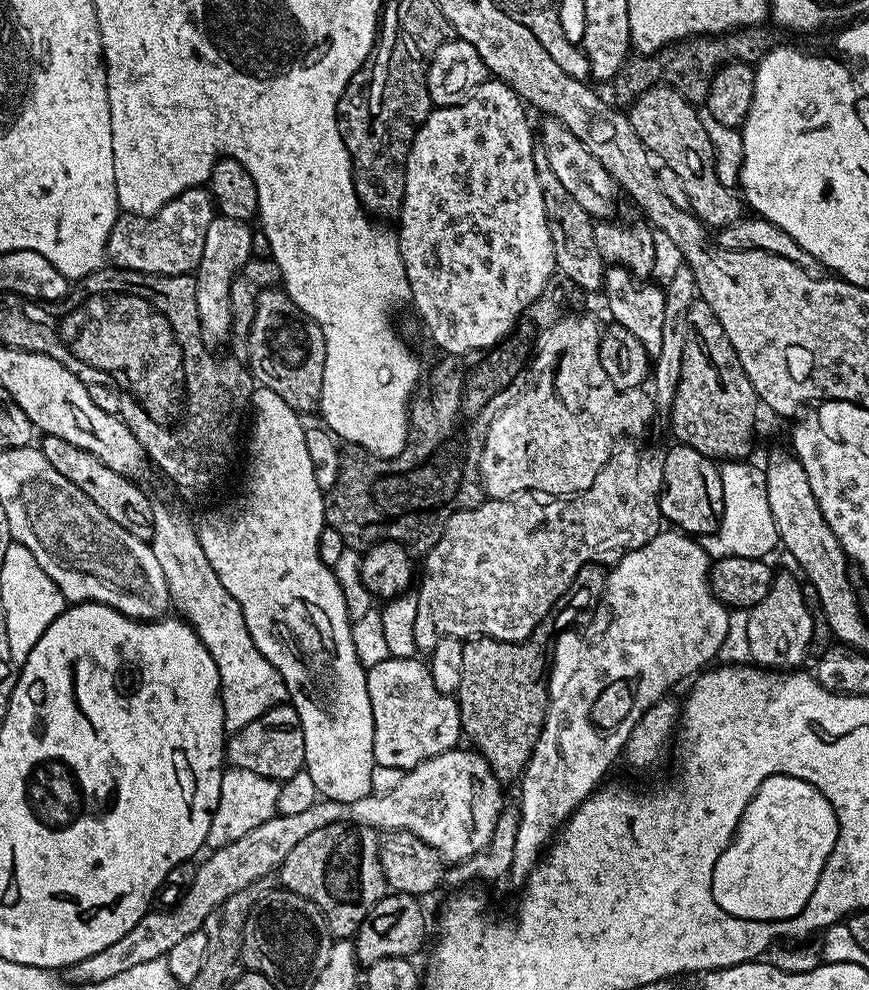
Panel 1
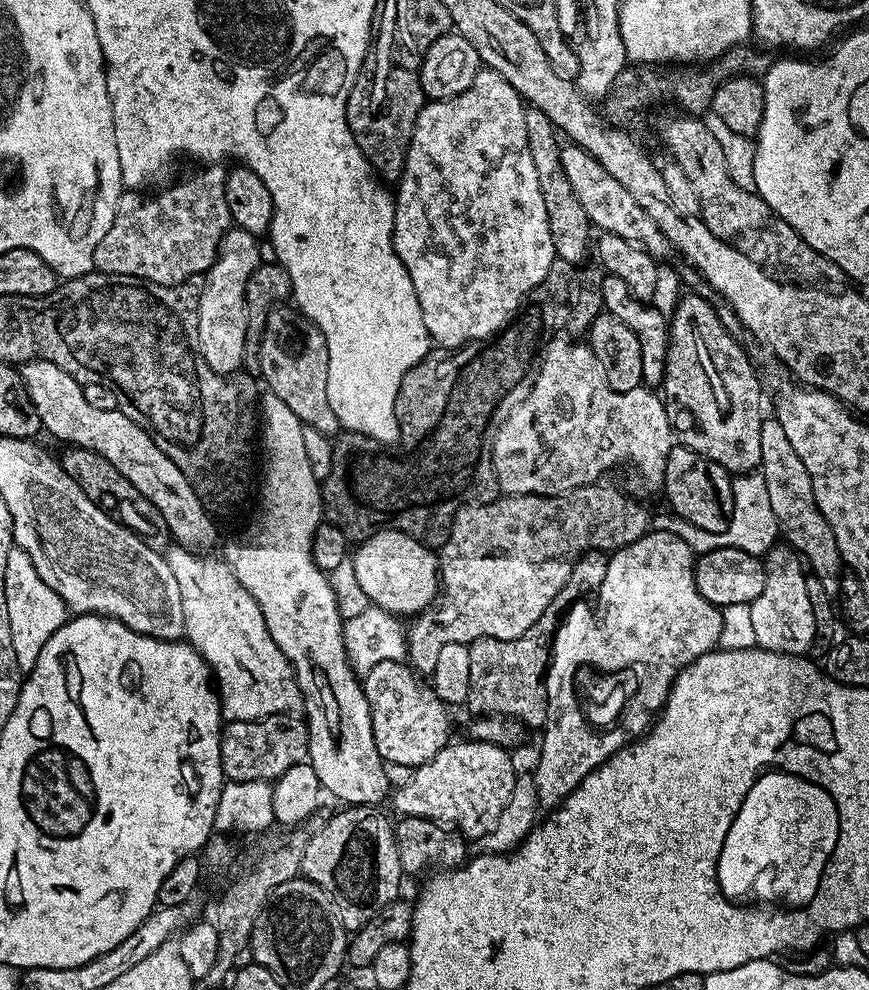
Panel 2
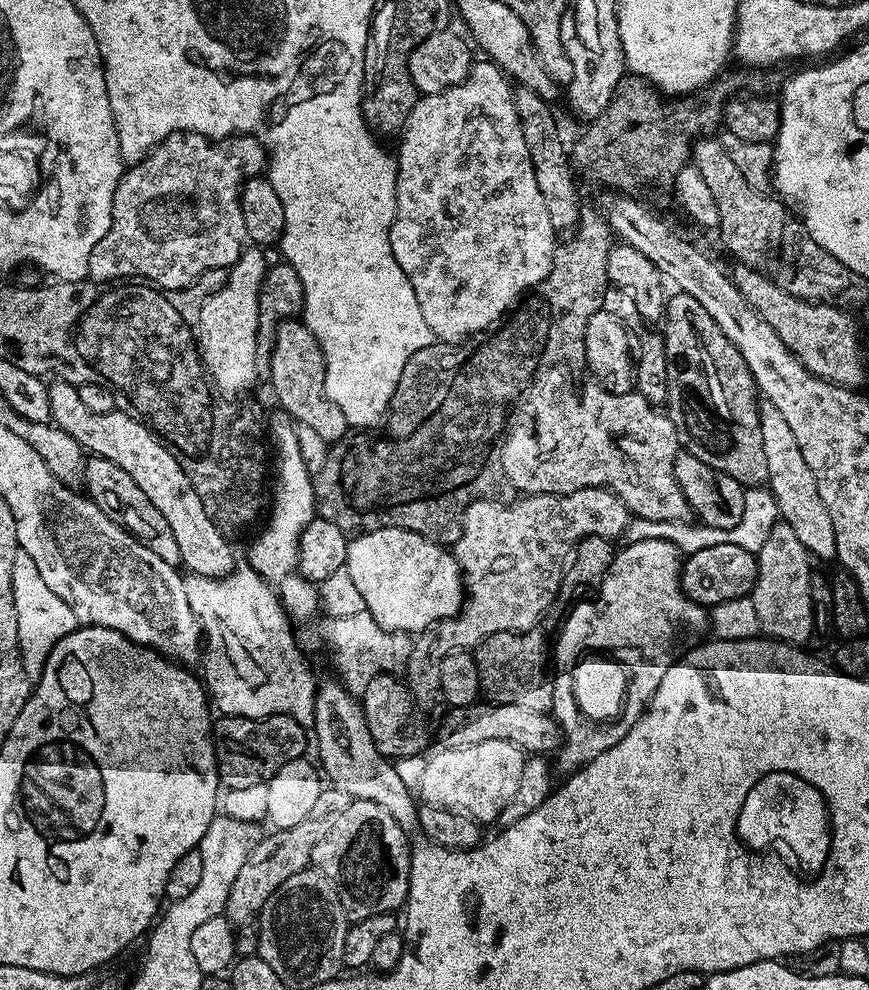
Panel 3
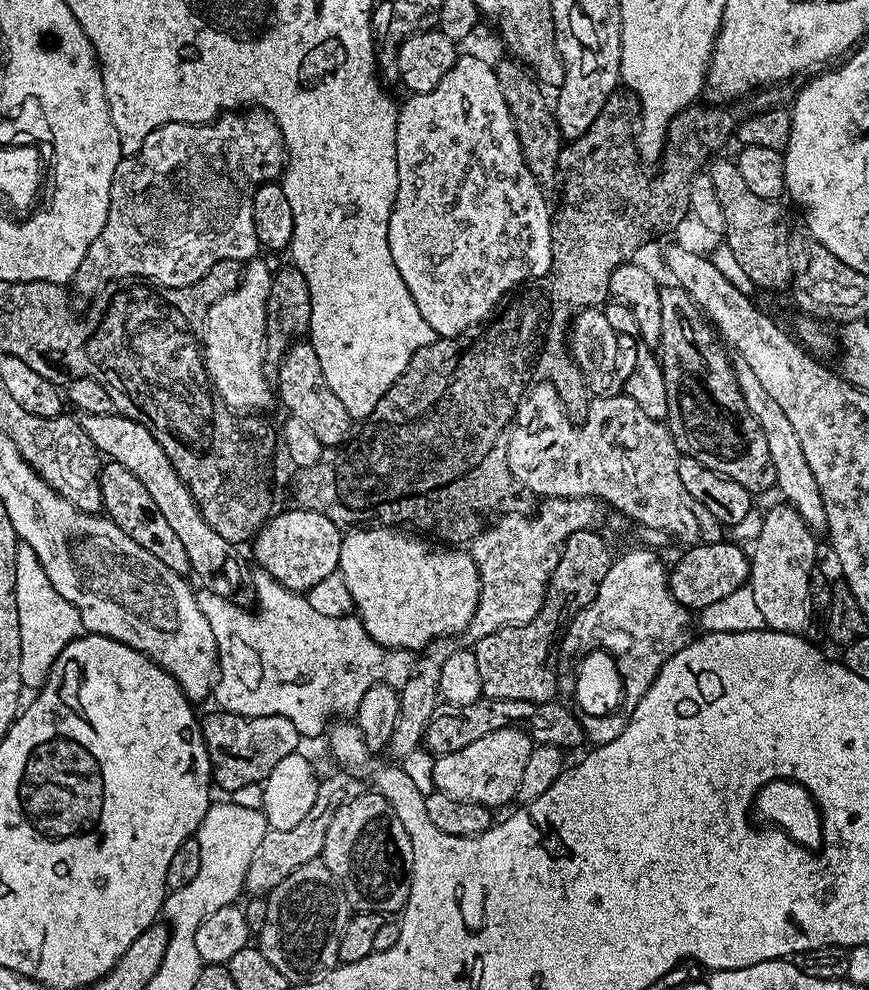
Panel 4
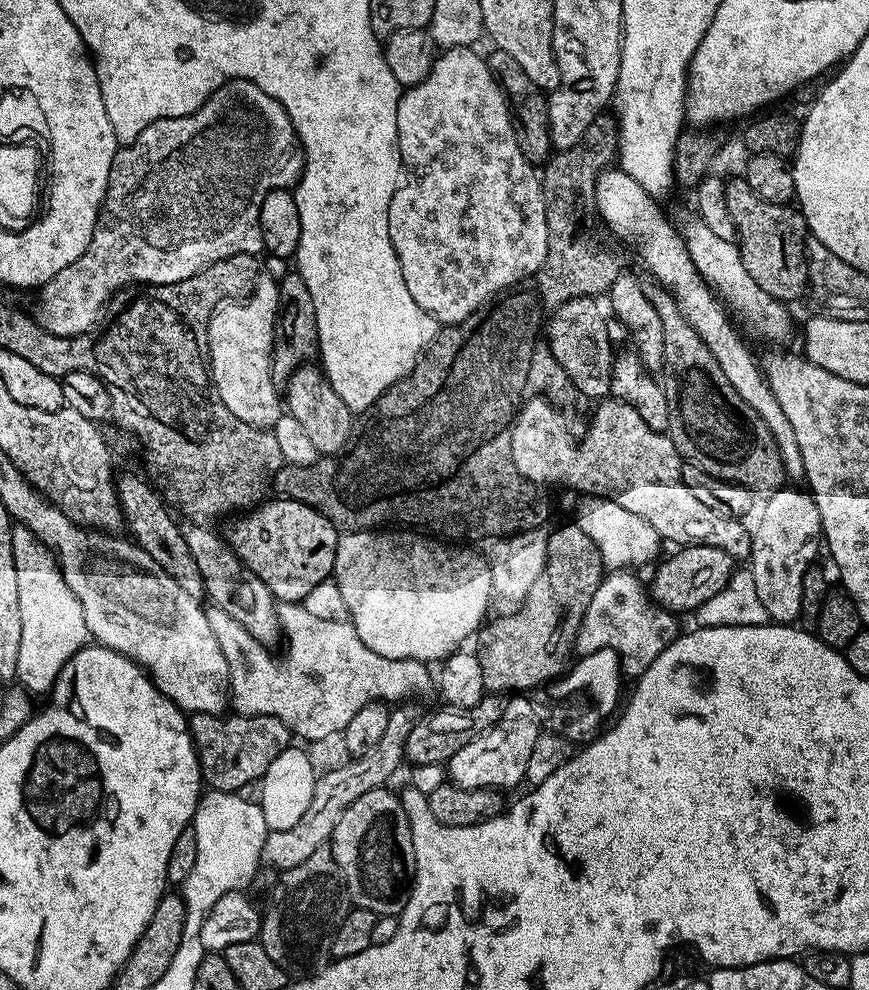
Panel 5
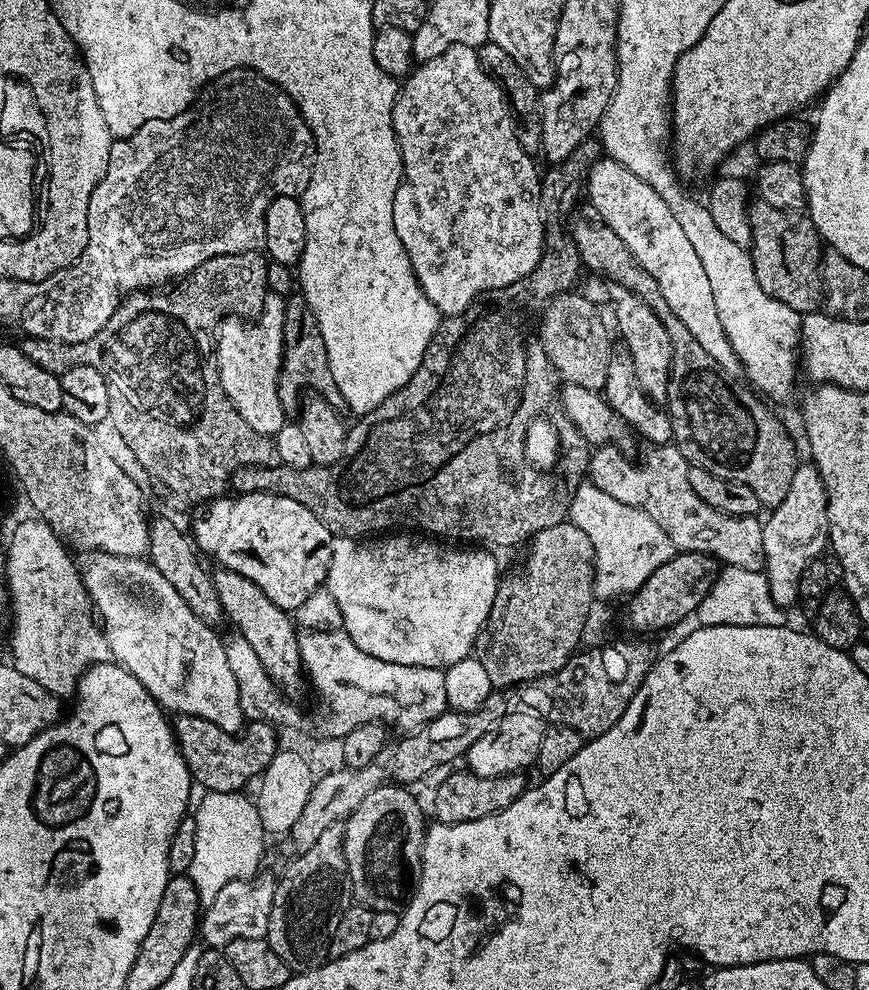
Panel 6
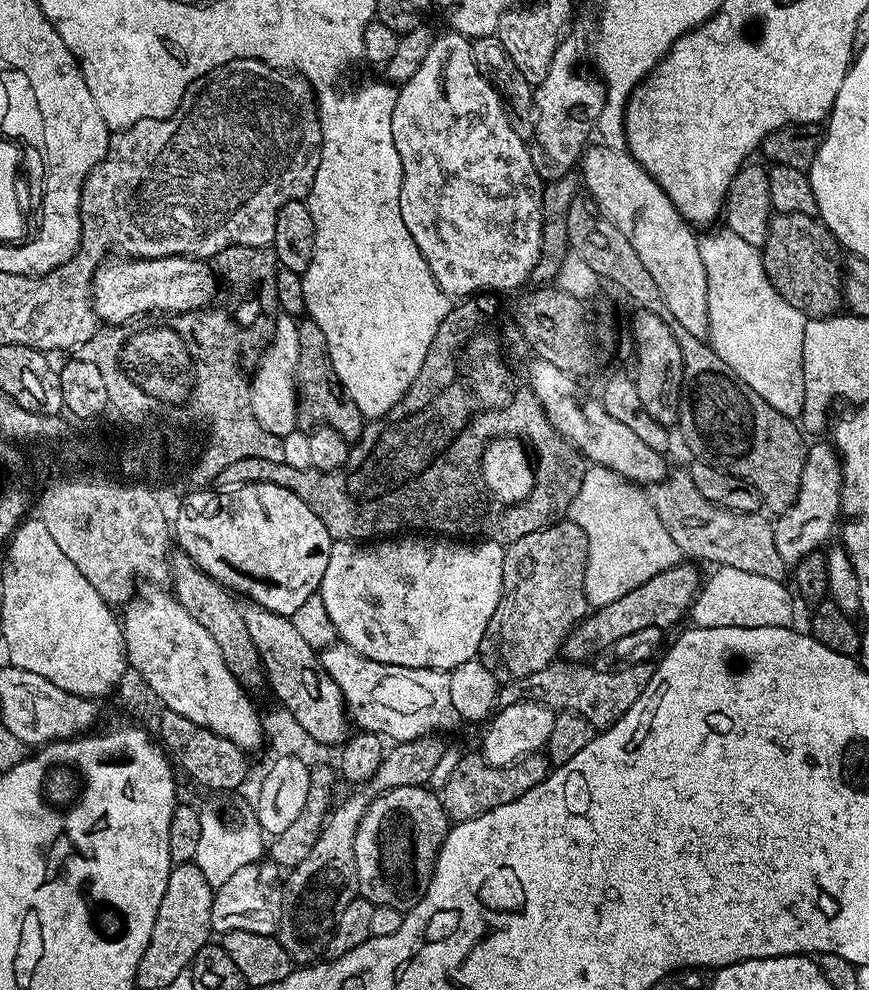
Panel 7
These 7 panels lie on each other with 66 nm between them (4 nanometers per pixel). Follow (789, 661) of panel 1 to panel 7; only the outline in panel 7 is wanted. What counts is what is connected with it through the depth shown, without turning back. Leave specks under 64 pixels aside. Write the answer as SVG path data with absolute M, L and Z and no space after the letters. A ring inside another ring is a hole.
M831 443L816 444L807 449L802 466L802 486L794 506L779 513L774 520L774 546L785 565L795 566L810 553L823 549L829 543L832 531L837 531L841 519L840 495L842 494L842 470L840 454Z

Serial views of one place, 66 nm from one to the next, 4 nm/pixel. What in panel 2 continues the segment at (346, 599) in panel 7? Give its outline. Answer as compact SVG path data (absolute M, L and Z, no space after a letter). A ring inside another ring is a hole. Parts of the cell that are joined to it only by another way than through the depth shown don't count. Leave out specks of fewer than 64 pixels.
M386 530L374 534L357 548L360 549L357 552L355 549L351 557L354 562L354 574L358 578L358 583L362 585L362 590L366 590L369 605L391 612L397 618L412 618L425 608L432 607L440 591L440 562L437 553L429 545L401 532Z

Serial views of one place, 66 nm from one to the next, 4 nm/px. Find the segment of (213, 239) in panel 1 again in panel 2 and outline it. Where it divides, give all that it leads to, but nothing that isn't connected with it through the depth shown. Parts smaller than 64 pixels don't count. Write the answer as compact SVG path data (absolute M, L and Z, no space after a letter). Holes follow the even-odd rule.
M235 226L229 228L220 251L216 253L216 261L202 280L195 347L198 349L199 359L208 364L210 370L221 374L239 373L243 369L240 367L244 364L244 352L249 351L246 286L260 264L259 244L260 240L246 230Z

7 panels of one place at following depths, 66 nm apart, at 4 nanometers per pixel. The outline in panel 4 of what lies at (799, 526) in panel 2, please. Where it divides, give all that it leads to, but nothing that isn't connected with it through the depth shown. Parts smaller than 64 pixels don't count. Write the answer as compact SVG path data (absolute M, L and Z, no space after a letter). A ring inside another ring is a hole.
M737 359L734 364L738 390L742 390L742 398L746 398L746 406L750 406L750 414L758 418L758 426L762 426L762 434L766 434L766 446L770 446L770 460L774 462L774 474L776 475L776 488L781 492L783 499L792 505L813 530L827 529L826 506L822 502L822 494L818 490L818 482L814 482L814 473L806 462L806 454L802 454L802 441L798 439L798 433L790 418L786 418L782 406L770 398L770 393L762 386L762 381L754 375L754 370L742 359Z

